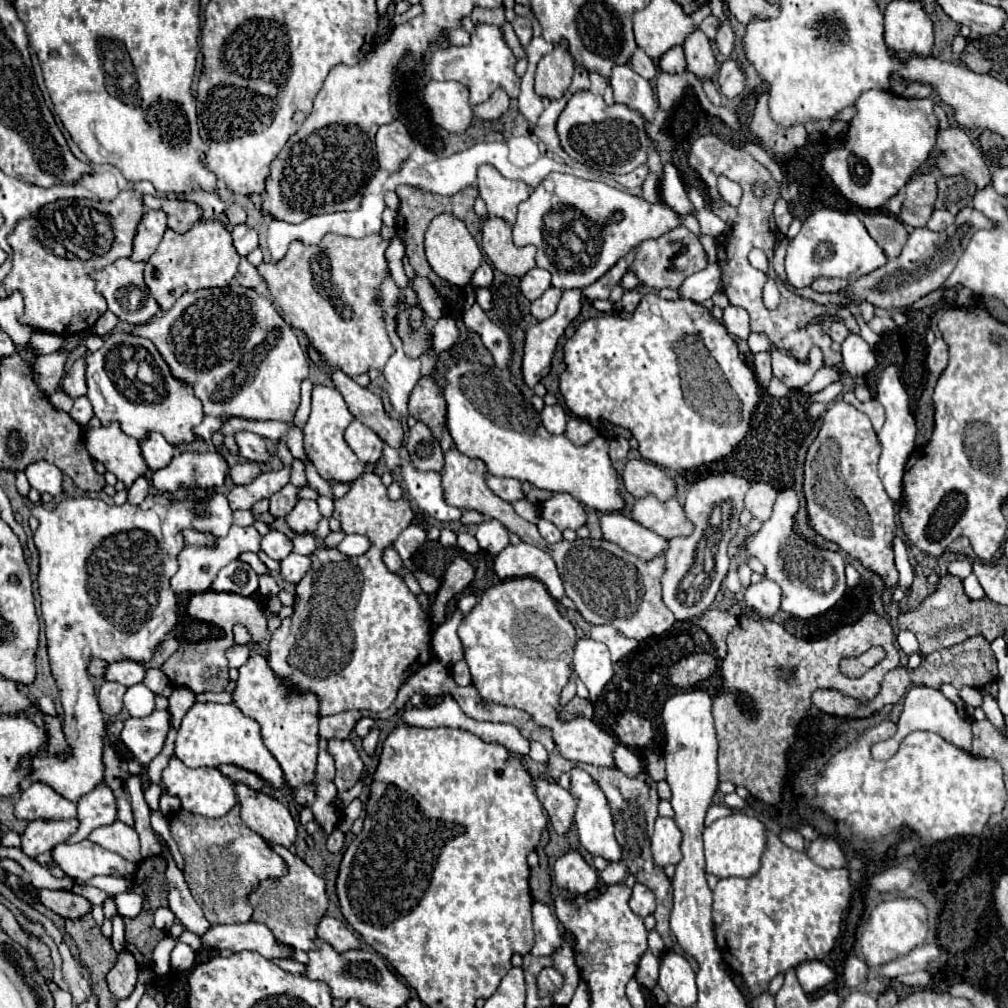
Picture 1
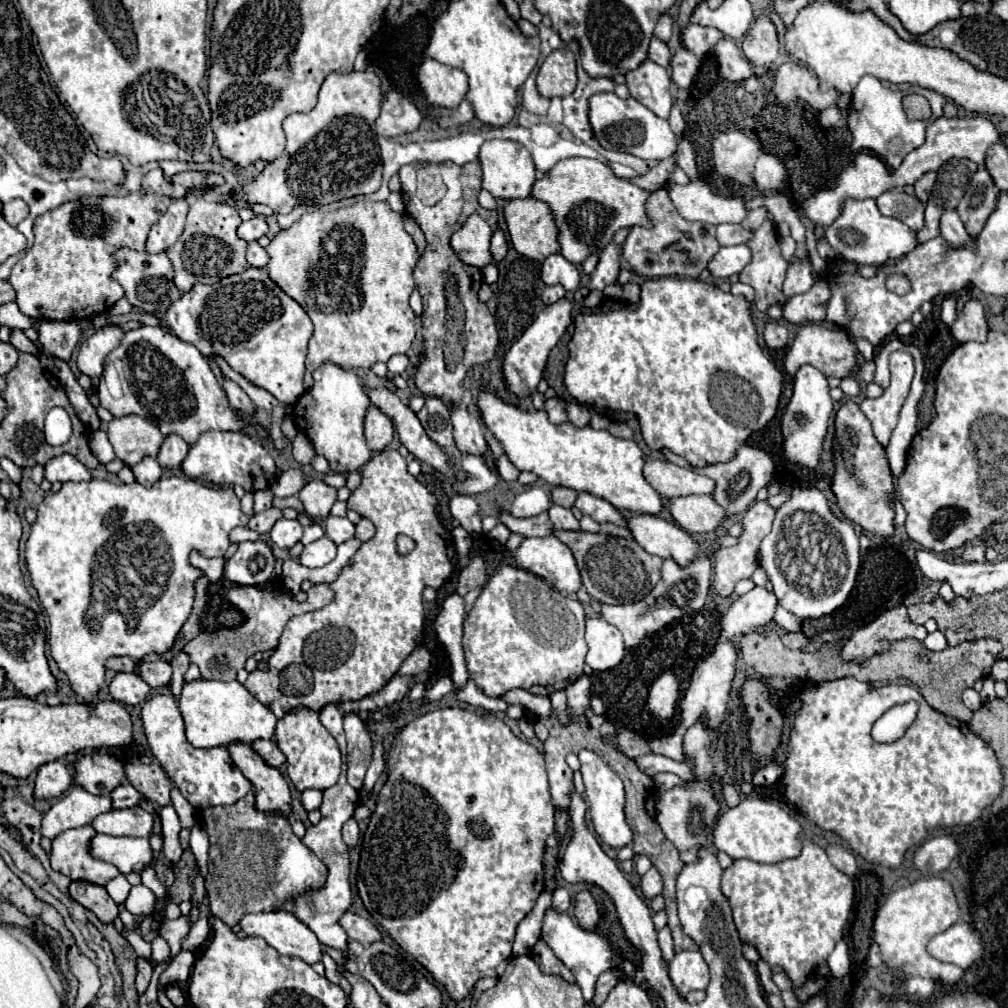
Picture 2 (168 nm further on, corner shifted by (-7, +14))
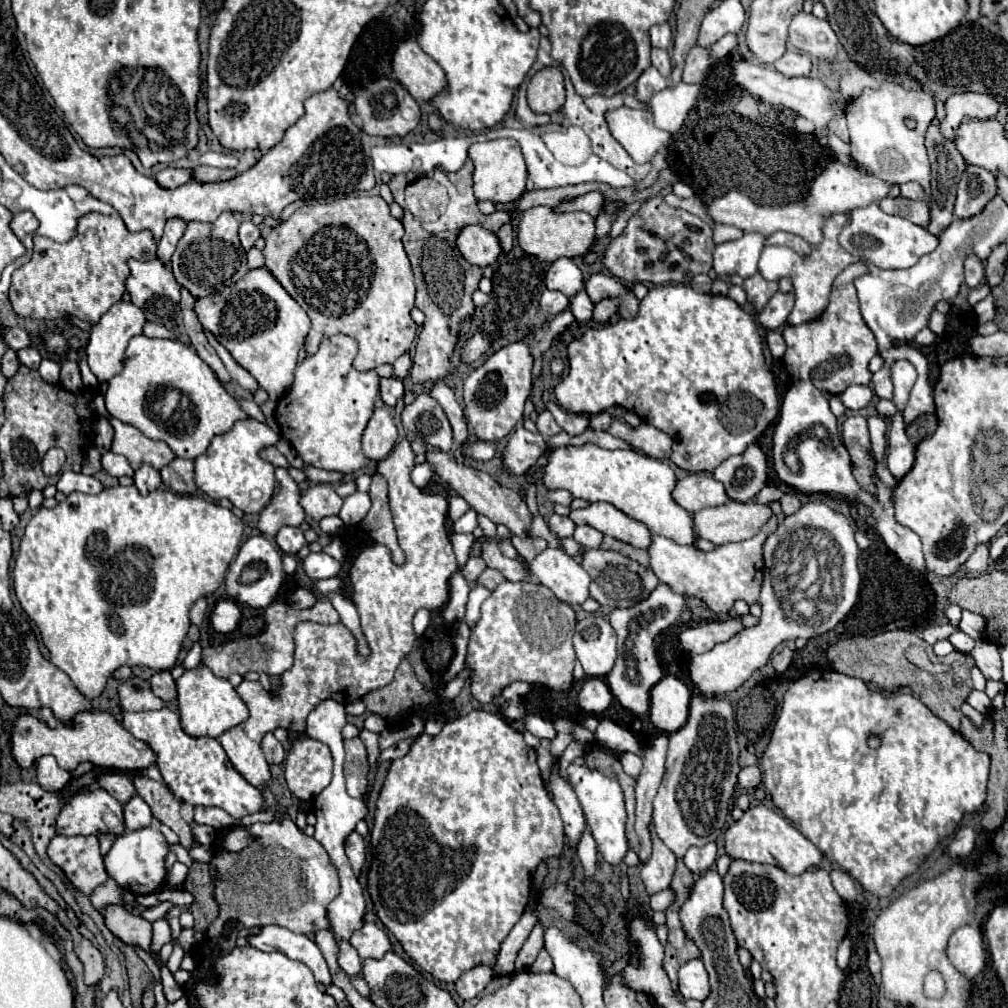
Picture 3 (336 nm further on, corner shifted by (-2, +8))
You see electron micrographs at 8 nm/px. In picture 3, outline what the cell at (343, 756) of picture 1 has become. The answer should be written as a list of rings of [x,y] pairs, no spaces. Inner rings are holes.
[[[361,738],[345,740],[345,780],[347,780],[347,792],[353,798],[361,798],[365,794],[367,784],[367,750],[361,742]]]

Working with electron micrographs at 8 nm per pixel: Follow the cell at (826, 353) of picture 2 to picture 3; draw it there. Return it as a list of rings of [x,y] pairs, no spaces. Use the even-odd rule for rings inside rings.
[[[863,262],[845,268],[835,278],[829,304],[817,320],[783,328],[783,338],[787,344],[783,362],[795,380],[811,380],[813,374],[813,386],[831,394],[841,394],[851,384],[867,386],[871,382],[873,374],[869,372],[869,360],[877,354],[877,342],[869,326],[863,322],[853,286],[853,280],[865,272],[867,266]]]

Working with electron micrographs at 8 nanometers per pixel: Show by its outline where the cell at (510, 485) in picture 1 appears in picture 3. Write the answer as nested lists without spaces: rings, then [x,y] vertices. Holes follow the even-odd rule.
[[[517,426],[507,441],[505,468],[513,474],[525,474],[546,449],[546,443],[539,433],[531,433],[523,426]]]

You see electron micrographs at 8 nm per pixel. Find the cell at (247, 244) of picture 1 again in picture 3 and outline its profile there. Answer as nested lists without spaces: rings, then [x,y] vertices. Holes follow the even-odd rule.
[[[241,222],[241,228],[239,228],[241,246],[245,250],[249,250],[249,248],[253,248],[253,244],[255,244],[257,238],[259,238],[259,228],[253,222]]]

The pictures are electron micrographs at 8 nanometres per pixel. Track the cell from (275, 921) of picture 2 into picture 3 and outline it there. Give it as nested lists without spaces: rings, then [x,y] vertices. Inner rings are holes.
[[[265,926],[257,936],[249,936],[249,942],[257,950],[263,950],[263,952],[277,950],[277,952],[287,954],[287,958],[291,958],[291,960],[299,960],[299,962],[307,964],[313,970],[317,982],[321,982],[323,986],[331,984],[331,974],[329,974],[327,962],[325,962],[321,950],[315,946],[315,942],[309,940],[307,936],[295,934],[281,926]]]

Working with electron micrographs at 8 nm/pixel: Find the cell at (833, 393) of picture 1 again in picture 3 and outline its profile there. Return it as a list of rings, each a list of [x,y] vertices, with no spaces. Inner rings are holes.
[[[849,386],[841,394],[841,402],[849,410],[859,410],[859,408],[867,406],[871,402],[871,398],[873,398],[873,390],[869,386]]]

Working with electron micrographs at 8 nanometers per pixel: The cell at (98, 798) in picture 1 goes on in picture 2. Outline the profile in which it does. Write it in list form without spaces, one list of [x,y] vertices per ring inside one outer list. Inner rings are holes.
[[[124,782],[112,790],[110,798],[112,798],[112,808],[132,808],[138,804],[138,790],[134,790],[132,784]]]

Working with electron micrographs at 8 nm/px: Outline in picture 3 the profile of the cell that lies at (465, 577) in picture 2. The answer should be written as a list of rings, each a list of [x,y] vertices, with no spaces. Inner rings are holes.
[[[485,568],[485,572],[479,576],[477,582],[483,584],[483,586],[487,586],[489,590],[495,590],[497,584],[505,582],[505,576],[499,570],[495,570],[495,568]]]

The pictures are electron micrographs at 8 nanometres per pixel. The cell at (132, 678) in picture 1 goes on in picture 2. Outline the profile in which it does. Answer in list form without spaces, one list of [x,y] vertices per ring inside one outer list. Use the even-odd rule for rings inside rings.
[[[156,660],[156,662],[138,662],[138,674],[146,680],[148,686],[158,688],[158,686],[166,686],[172,678],[172,668],[168,662],[164,660]]]

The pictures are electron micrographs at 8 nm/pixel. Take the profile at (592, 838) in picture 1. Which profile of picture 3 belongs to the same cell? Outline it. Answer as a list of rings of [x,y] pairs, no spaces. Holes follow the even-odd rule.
[[[569,764],[567,776],[569,776],[569,782],[571,782],[583,810],[585,810],[585,820],[587,820],[587,826],[589,826],[595,842],[597,842],[599,854],[609,864],[621,864],[625,852],[629,850],[629,842],[625,836],[627,812],[625,812],[621,786],[613,778],[607,778],[597,770],[591,770],[587,766],[577,766],[577,764]]]

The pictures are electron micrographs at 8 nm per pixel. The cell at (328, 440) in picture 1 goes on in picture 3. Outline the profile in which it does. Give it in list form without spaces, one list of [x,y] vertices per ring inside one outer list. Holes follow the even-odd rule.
[[[347,334],[323,338],[319,350],[297,364],[291,388],[277,402],[275,420],[281,436],[297,450],[307,466],[349,474],[361,470],[367,462],[361,450],[361,434],[373,414],[379,376],[375,370],[355,370],[355,354],[357,342],[347,338]]]

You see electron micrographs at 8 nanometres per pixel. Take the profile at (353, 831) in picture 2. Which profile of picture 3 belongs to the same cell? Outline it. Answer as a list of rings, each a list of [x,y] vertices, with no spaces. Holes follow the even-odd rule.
[[[353,832],[349,838],[347,838],[347,844],[345,844],[345,850],[347,850],[347,856],[349,856],[349,862],[353,866],[353,872],[359,876],[361,874],[361,868],[365,864],[365,842],[363,838]]]

